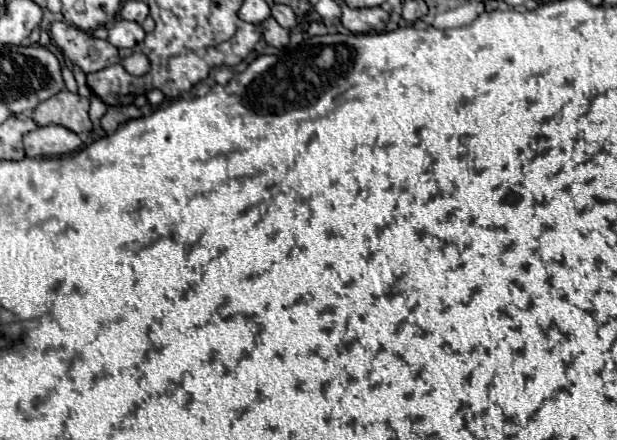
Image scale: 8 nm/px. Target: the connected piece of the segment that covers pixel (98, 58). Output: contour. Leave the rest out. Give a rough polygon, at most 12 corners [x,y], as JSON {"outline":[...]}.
{"outline":[[65,21],[51,37],[83,73],[121,59],[115,45]]}

